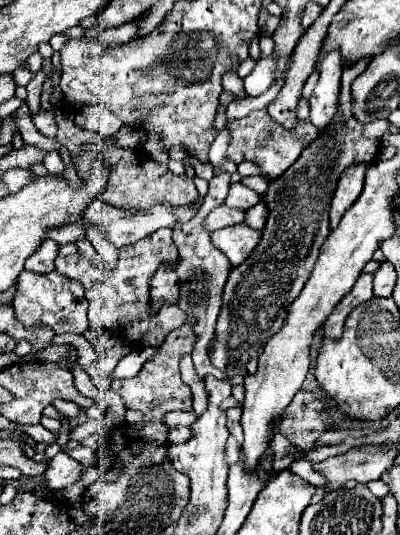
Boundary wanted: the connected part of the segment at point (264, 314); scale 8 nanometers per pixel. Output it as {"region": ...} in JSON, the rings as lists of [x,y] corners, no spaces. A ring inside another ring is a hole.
{"region":[[[362,59],[342,73],[340,107],[334,121],[302,151],[300,159],[282,177],[270,183],[268,195],[264,197],[270,211],[264,235],[250,259],[234,267],[226,281],[224,303],[216,325],[216,349],[210,353],[210,359],[230,377],[256,371],[262,343],[266,343],[274,331],[280,331],[290,303],[306,285],[306,279],[314,269],[314,259],[318,259],[318,247],[322,247],[330,233],[328,209],[338,183],[336,179],[350,165],[374,165],[380,143],[362,137],[364,125],[352,115],[350,95],[350,83],[366,69],[366,65],[368,61]]]}

